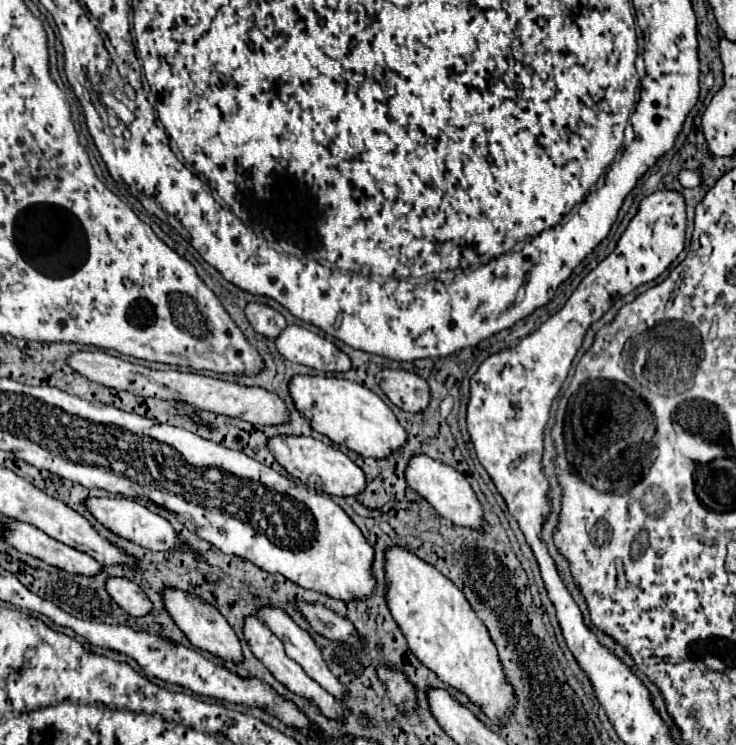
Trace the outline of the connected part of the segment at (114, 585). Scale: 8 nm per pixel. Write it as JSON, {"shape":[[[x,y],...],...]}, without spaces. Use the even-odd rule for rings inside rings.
{"shape":[[[110,579],[106,589],[108,595],[132,617],[142,617],[152,611],[152,603],[148,601],[142,587],[128,579]]]}

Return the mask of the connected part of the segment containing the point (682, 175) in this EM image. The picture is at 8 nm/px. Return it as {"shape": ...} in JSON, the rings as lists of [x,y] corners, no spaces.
{"shape":[[[682,169],[682,171],[678,173],[678,181],[680,181],[682,187],[686,187],[686,189],[694,189],[694,187],[700,185],[700,181],[702,181],[702,173],[700,173],[698,169],[694,169],[694,171],[690,171],[690,169]]]}

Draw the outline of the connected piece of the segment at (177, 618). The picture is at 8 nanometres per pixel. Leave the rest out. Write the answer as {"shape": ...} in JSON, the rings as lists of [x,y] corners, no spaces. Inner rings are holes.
{"shape":[[[166,589],[164,593],[164,605],[170,613],[170,617],[174,619],[174,623],[182,629],[182,633],[190,639],[190,643],[202,651],[208,651],[224,661],[232,661],[232,663],[242,663],[242,647],[240,641],[236,637],[236,633],[232,631],[232,627],[228,625],[228,621],[218,613],[216,607],[212,607],[210,603],[188,595],[184,591],[178,589]]]}

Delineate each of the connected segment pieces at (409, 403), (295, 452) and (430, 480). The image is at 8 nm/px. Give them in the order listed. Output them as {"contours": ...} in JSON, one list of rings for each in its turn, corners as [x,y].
{"contours":[[[[382,369],[376,375],[376,383],[396,407],[408,413],[422,413],[430,405],[432,393],[428,381],[416,373],[402,369]]],[[[274,437],[268,443],[270,451],[278,459],[278,463],[296,479],[308,479],[308,477],[318,477],[322,481],[322,491],[328,495],[338,495],[338,497],[352,497],[358,495],[366,489],[366,475],[364,471],[340,449],[334,449],[328,443],[322,443],[312,437]]],[[[416,455],[408,469],[406,469],[406,481],[408,485],[418,491],[440,515],[444,515],[446,519],[450,519],[454,525],[460,525],[460,527],[470,527],[474,531],[482,531],[484,533],[484,527],[486,527],[486,521],[484,521],[484,509],[476,497],[476,493],[472,491],[470,483],[466,481],[466,477],[458,471],[454,471],[452,467],[440,463],[440,461],[434,461],[430,459],[428,455]]]]}

